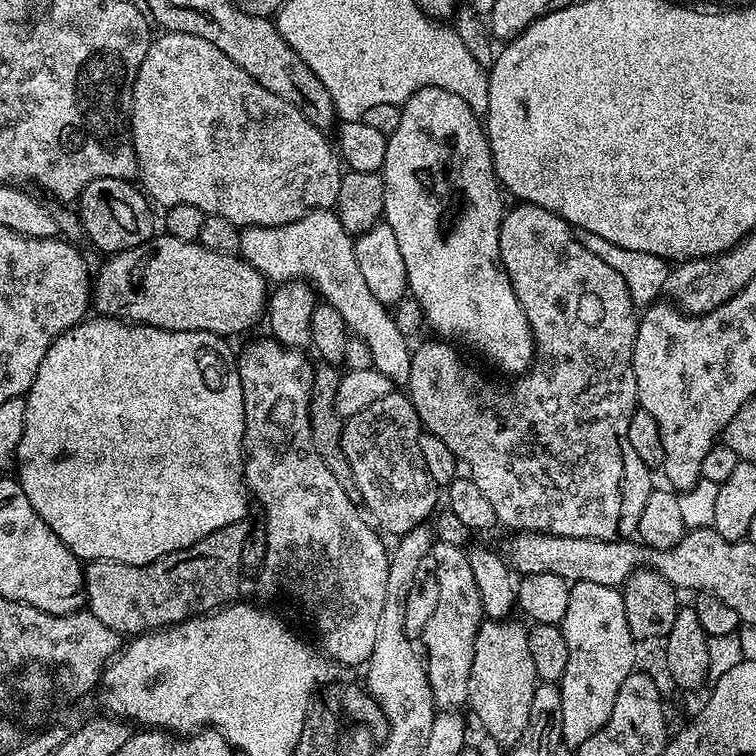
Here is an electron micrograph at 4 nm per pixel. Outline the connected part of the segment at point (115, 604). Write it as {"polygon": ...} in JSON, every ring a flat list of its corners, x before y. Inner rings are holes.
{"polygon":[[241,522,222,526,222,530,214,530,206,538,194,542,188,548,166,554,149,564,130,566,122,562,109,560,93,560,83,565,84,570,84,599,87,611,102,622,110,630,121,634,143,634,154,632,157,628,170,628,173,624,194,616,207,614,221,606,233,603,236,587,242,577,242,550,248,537,249,525]]}

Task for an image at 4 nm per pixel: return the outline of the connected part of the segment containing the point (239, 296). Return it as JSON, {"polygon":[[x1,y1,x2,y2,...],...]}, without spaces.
{"polygon":[[167,234,157,235,155,238,148,241,147,244,139,244,125,252,117,252,109,255,108,260,100,268,100,273,97,271,94,276,94,287,92,290,92,303,95,311,102,316,111,316,113,318,123,318,134,324,149,324,155,328,162,330,174,330,175,332,209,332,215,336,222,336,225,338,233,338,239,332,244,332,247,328,252,328,256,323,261,323,262,317,266,312,266,305,270,295,270,284,259,270,250,265,239,255,231,256,230,254,218,254,214,250,206,250,199,244,193,242,187,244,182,242,182,238,174,238]]}

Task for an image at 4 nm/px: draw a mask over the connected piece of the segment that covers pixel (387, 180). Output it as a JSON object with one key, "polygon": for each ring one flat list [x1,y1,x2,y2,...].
{"polygon":[[423,88,418,90,401,107,402,122,394,134,387,136,386,162,382,169,384,178,384,214,383,223,394,230,394,238,398,238,398,250,402,250,402,262,406,262,406,278,409,293,420,303,423,319,433,328,437,337,448,342,461,340,468,348,480,348,480,352,492,364,497,364,504,372,523,374,532,366,532,358,536,355,536,343,532,340,532,327,514,294,514,286,510,286,510,278,500,260,500,223,504,221,506,204,500,201,501,185,496,179,496,170,492,167,492,145,488,142,488,133,481,117,475,116,458,98,458,94,450,94,450,90,441,88]]}

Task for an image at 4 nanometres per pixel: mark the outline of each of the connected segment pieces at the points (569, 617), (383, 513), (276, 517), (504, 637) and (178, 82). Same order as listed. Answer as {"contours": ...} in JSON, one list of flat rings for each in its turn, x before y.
{"contours":[[[577,580,571,585,570,603,566,605,566,618,562,618,559,626,562,630,562,638,566,638,566,651,570,654,566,662,566,674,562,674,562,678,558,682,560,697,562,698,562,734,560,739,565,749,568,747,569,750,575,750,582,746,582,742,586,742,586,738,591,738,593,734,598,734,598,730,602,730,602,726,606,726,606,722,610,718,610,710,614,710,614,698,618,698,618,690,622,690,622,682,626,682,626,678,637,667,638,644,637,641,633,640,630,634,630,626,626,622,626,606,624,605,623,591,619,587,598,586,598,582]],[[393,390,390,394,386,394,386,398,378,398,378,402,366,406,366,410,362,410,362,414,347,417,344,425,341,442,350,469,353,470,359,499,362,504,362,499,364,499,363,507,366,509,367,515,378,525,379,531,384,534,389,532,393,538,402,537,407,532,421,527,425,523,424,519,428,515,430,515,429,517,433,515,432,507,436,504,437,489,428,477,426,462,422,462,421,435,422,425,416,408,407,395,400,390]],[[266,338,246,345,244,353,241,351,238,356,244,395,244,483,251,499,264,507,266,554,258,579,266,591,281,592,304,607,316,627,319,647,329,660,340,666,363,665,372,656,378,622,382,622,382,606,386,606,390,552,380,541,381,533,369,523,357,501,339,486,315,450,311,434,314,364,304,355,301,349,287,348,276,339]],[[516,618,485,619,474,638,474,660,470,662,470,682,468,683,467,707,472,707,476,720,490,738,494,738,504,750,513,748,522,738,522,730,526,730,526,722,530,718,530,702,534,698,537,686,534,658,530,658,530,642,528,628,520,625]],[[164,32,157,35,148,48,146,58,136,75,136,81,132,84,132,145,136,151,138,180,143,191,157,205,160,203,160,206,164,208,175,204,198,206,198,210,202,210,205,216,226,218,237,226,247,227,278,227,284,223,292,223,310,211,331,209,338,198,342,161,333,141,329,137,327,140,324,136,327,135,321,129,315,128,300,113,299,108,278,98,278,94,266,90,266,86,254,82,254,78,250,78,250,74,246,74,246,70,242,66,230,62,230,58,226,58,226,54,222,54,222,50,218,50,218,46,214,46,210,42,206,42,206,38,198,38,194,34]]]}

